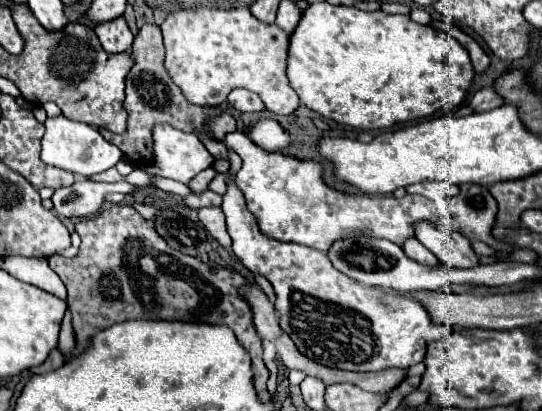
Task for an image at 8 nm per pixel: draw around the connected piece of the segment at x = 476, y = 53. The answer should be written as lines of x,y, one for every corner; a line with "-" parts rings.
433,20
431,22
431,26
433,28
439,28
439,30
443,30
443,32
447,32
447,34
451,34
453,38
457,38
459,42
461,42
461,46
465,46
465,50
469,52
469,56
471,56
471,64
473,64
473,70
479,74
479,72
485,72
487,68
489,68
489,56
483,52
483,48
469,36
469,34
465,34
463,30
459,30
455,24
451,24
451,22
443,22
443,20

